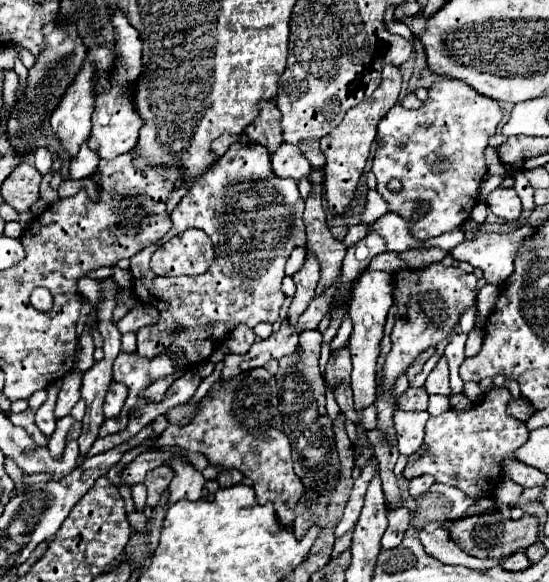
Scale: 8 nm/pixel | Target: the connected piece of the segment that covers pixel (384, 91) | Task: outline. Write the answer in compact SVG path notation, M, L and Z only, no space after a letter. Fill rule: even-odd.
M386 64L382 70L382 82L380 86L374 90L374 94L364 100L362 104L350 108L344 116L344 120L338 124L338 128L332 130L332 134L324 136L320 140L320 148L326 156L326 166L324 166L324 194L328 200L328 208L330 212L344 212L350 204L350 200L354 198L358 180L364 172L368 154L370 154L370 146L376 138L376 130L378 130L378 122L386 116L386 112L396 104L398 94L402 88L402 74L400 68L394 64Z

